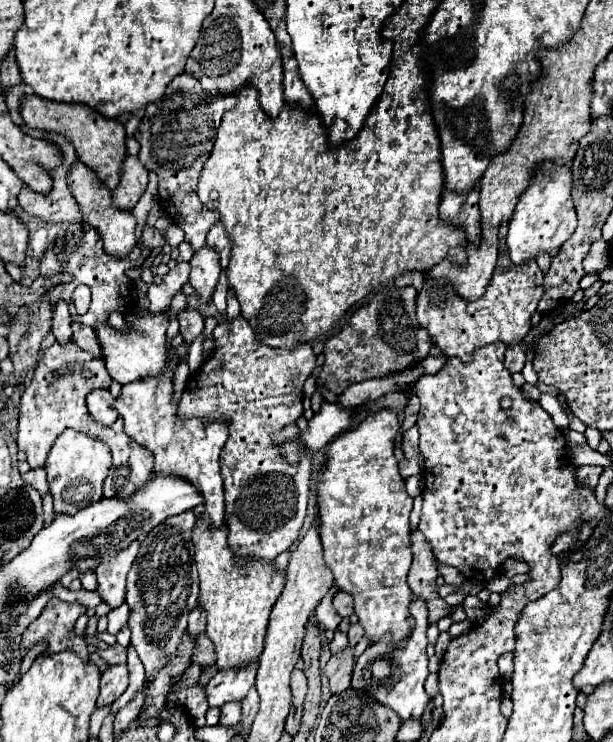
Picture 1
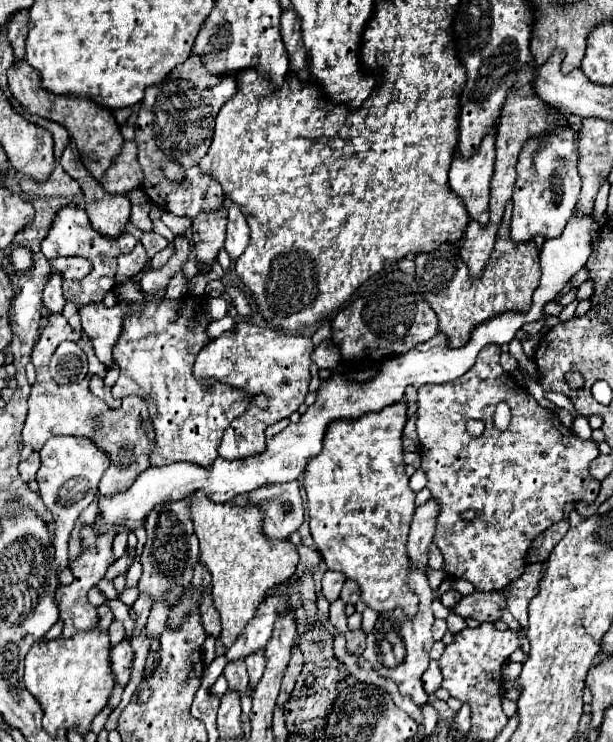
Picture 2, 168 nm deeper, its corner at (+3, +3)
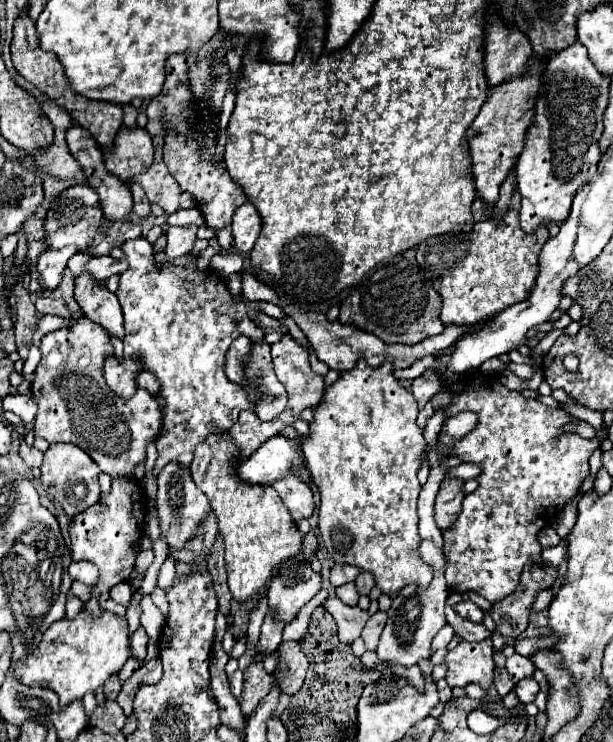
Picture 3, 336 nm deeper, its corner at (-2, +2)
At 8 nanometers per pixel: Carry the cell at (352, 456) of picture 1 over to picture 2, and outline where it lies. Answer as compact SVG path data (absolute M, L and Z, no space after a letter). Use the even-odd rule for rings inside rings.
M393 403L377 413L367 413L359 419L347 419L347 421L333 421L333 425L327 427L325 433L325 441L323 441L323 451L313 457L303 473L303 485L307 491L307 501L309 501L309 527L311 527L311 537L319 549L319 553L323 555L323 561L327 565L327 569L331 571L341 571L347 575L347 579L355 581L361 589L361 599L365 601L365 605L373 611L381 613L389 613L397 607L403 609L405 617L411 617L417 613L417 595L407 587L407 573L409 573L409 559L407 559L407 531L409 531L409 523L415 511L415 493L409 489L409 477L405 475L405 463L403 463L403 445L401 445L401 435L403 435L403 427L407 421L407 407L405 403Z

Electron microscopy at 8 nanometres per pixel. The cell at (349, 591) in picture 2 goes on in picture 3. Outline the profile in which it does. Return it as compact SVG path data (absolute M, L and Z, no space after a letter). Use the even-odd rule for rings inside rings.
M362 570L362 572L358 574L358 578L356 578L356 588L358 588L360 594L368 594L368 592L374 588L374 578L372 578L372 574L368 574L366 570Z

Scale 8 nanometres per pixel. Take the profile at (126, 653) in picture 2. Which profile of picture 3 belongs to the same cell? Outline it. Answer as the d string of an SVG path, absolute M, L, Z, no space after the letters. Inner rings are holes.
M142 626L130 636L130 644L132 644L132 650L134 650L136 658L140 662L144 662L144 658L146 658L146 646L148 646L148 634L146 634L146 630Z

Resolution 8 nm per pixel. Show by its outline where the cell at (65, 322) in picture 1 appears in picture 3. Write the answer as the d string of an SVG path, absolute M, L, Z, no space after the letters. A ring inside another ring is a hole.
M68 246L68 248L62 248L62 250L44 250L40 256L38 256L38 262L36 262L36 268L38 268L38 274L44 282L44 288L46 290L56 290L58 284L60 284L60 278L62 278L62 272L66 268L66 262L76 254L78 250L74 246Z

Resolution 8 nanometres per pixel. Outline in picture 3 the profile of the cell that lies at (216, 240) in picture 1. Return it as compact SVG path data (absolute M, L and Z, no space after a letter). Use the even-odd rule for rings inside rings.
M250 202L242 204L232 218L232 236L236 242L236 250L248 254L254 248L260 230L262 230L262 218L258 210Z

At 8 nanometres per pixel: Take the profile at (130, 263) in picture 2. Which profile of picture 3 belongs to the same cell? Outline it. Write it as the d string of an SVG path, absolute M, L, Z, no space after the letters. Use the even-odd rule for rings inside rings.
M144 236L124 242L122 250L126 254L126 260L130 262L130 268L120 274L116 290L116 296L120 298L124 310L124 352L140 358L144 362L144 368L158 376L160 396L166 402L162 436L156 440L158 460L154 466L154 474L158 474L170 460L180 460L184 466L190 466L194 458L194 448L204 442L208 434L230 430L244 408L254 408L254 404L248 402L246 390L226 378L224 358L232 340L236 340L238 336L262 338L264 330L256 328L256 324L246 314L244 300L232 296L226 280L222 276L216 276L216 272L198 270L194 262L188 262L186 266L158 266L154 260L152 244Z

